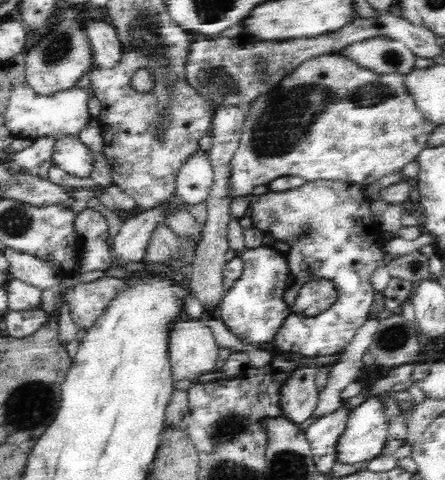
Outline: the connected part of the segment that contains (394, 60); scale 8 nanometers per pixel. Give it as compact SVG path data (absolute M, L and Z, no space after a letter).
M373 37L361 43L353 43L341 49L340 54L377 76L389 74L407 76L415 69L417 60L405 42L387 37Z

